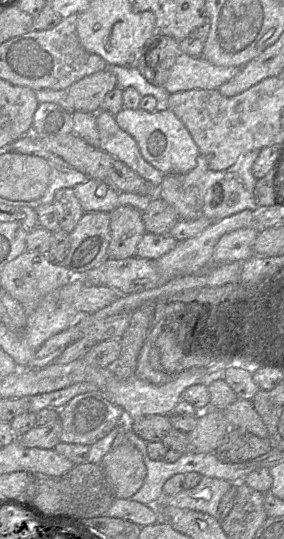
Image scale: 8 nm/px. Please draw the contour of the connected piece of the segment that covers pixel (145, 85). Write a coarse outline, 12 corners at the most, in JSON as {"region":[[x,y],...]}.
{"region":[[108,65],[117,88],[134,88],[153,96],[159,106],[169,94],[147,81],[136,67]]}

